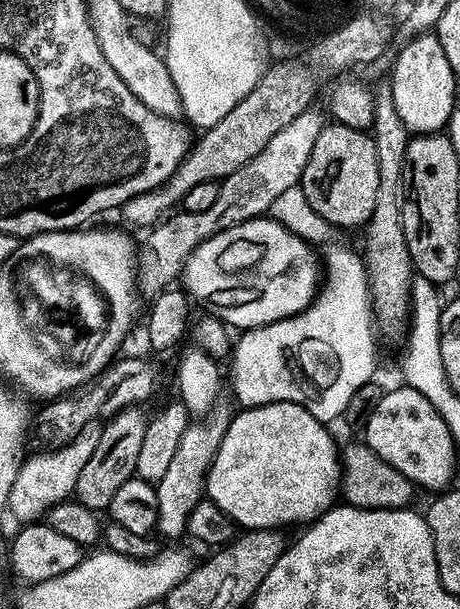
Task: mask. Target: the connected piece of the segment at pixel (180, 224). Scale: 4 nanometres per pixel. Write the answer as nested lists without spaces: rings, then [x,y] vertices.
[[[309,109],[300,113],[266,143],[259,155],[219,182],[217,200],[209,209],[194,214],[178,211],[156,223],[147,232],[149,235],[144,247],[148,252],[138,259],[138,279],[144,282],[145,289],[156,293],[167,288],[171,284],[168,282],[181,274],[182,264],[188,254],[204,239],[241,224],[244,220],[261,218],[267,214],[276,197],[299,184],[310,151],[324,126],[326,117],[322,111]]]

